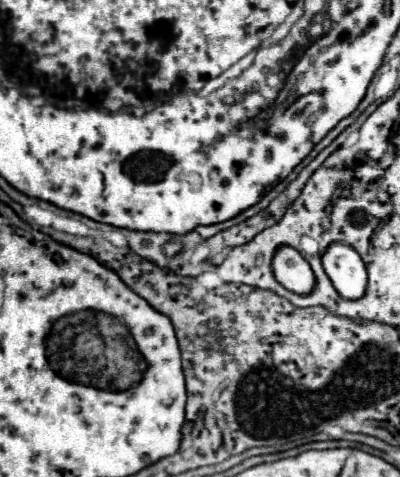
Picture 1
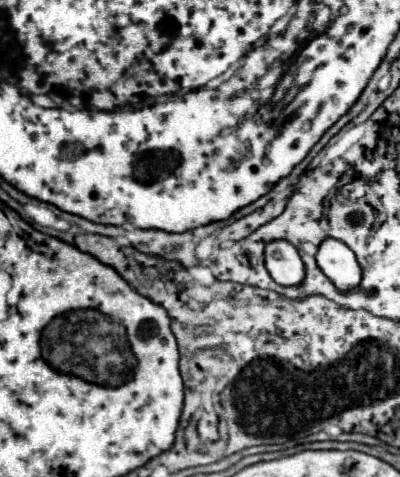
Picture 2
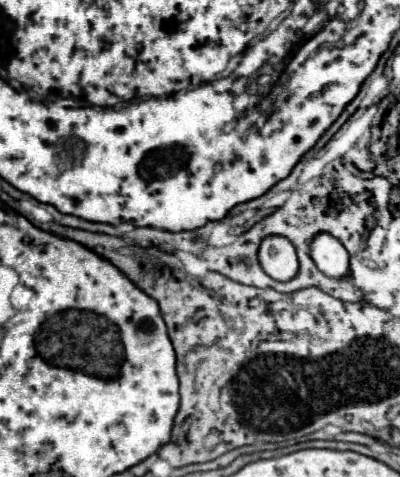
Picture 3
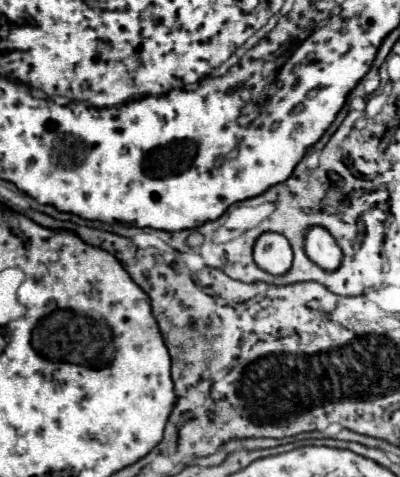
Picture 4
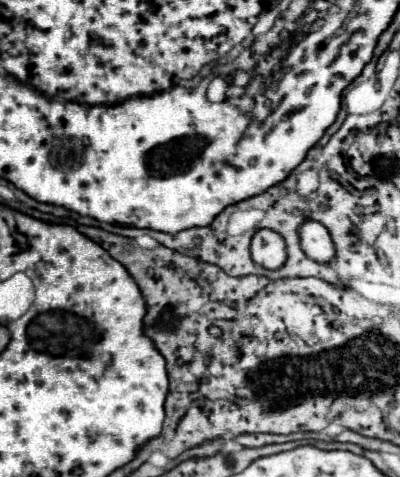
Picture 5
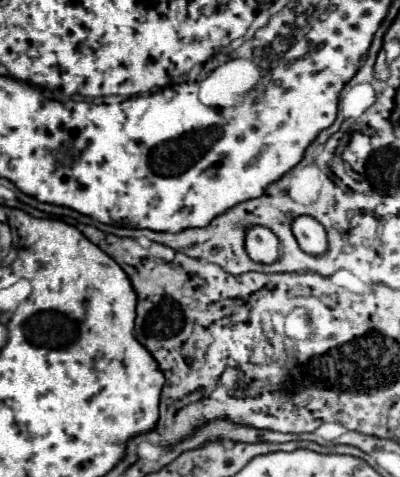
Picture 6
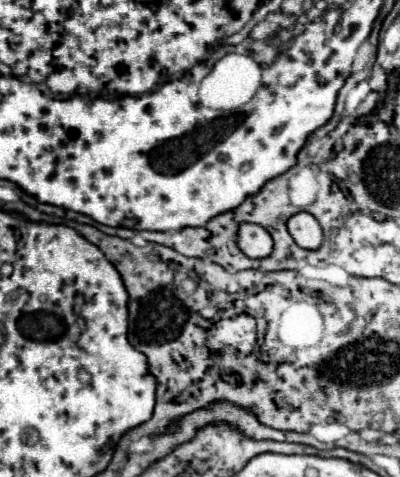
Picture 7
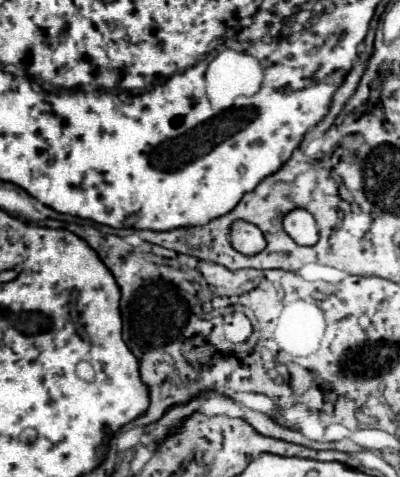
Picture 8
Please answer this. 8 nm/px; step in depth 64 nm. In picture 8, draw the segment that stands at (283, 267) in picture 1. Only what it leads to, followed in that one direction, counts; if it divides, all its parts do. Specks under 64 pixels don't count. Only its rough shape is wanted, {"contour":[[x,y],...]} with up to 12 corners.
{"contour":[[250,222],[232,224],[232,246],[246,256],[266,248],[262,230]]}

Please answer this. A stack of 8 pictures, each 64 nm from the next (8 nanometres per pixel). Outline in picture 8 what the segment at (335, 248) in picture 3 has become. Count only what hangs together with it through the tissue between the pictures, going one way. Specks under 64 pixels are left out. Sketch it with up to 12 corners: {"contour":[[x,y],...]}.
{"contour":[[308,210],[286,214],[284,230],[300,246],[318,242],[318,226]]}

